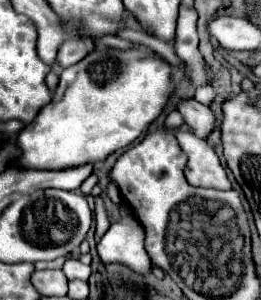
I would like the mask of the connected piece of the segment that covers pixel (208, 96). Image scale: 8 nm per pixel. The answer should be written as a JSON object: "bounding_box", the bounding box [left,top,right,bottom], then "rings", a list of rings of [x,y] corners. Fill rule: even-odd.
{"bounding_box":[194,86,216,106],"rings":[[[202,86],[196,89],[194,98],[200,103],[209,106],[216,97],[216,92],[211,86]]]}

